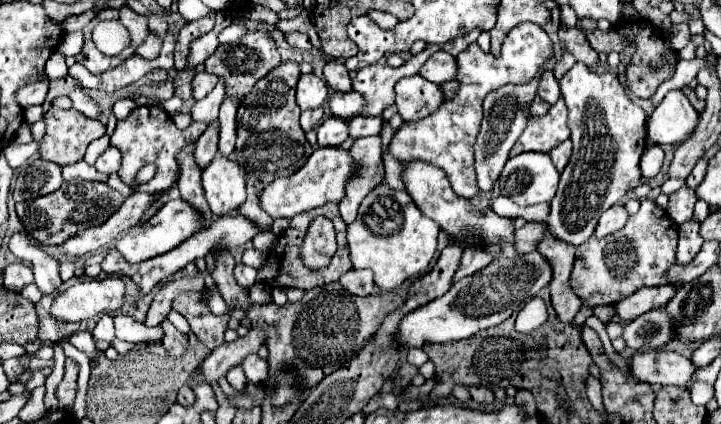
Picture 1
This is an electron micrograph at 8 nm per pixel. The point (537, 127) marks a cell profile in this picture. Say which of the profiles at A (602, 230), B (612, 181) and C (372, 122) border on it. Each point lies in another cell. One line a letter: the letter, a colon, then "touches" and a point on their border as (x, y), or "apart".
A: apart
B: touches (566, 116)
C: apart

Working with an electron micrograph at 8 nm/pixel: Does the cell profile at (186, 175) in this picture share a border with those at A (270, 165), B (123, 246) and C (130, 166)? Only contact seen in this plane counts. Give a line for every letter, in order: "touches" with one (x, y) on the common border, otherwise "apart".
A: apart
B: touches (196, 208)
C: touches (177, 162)

